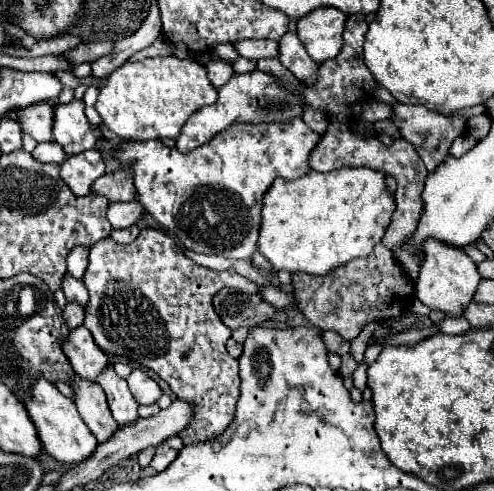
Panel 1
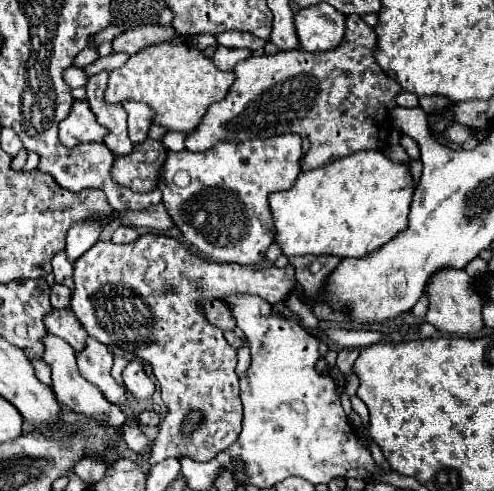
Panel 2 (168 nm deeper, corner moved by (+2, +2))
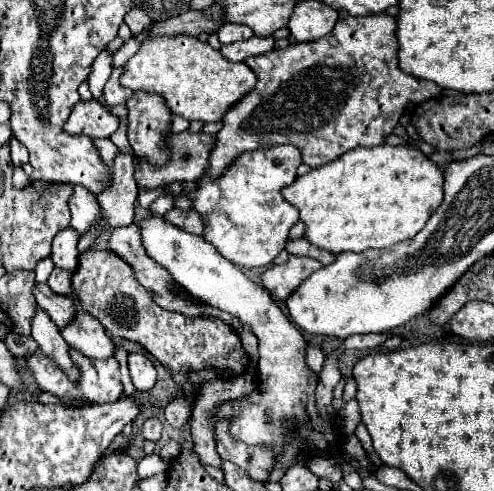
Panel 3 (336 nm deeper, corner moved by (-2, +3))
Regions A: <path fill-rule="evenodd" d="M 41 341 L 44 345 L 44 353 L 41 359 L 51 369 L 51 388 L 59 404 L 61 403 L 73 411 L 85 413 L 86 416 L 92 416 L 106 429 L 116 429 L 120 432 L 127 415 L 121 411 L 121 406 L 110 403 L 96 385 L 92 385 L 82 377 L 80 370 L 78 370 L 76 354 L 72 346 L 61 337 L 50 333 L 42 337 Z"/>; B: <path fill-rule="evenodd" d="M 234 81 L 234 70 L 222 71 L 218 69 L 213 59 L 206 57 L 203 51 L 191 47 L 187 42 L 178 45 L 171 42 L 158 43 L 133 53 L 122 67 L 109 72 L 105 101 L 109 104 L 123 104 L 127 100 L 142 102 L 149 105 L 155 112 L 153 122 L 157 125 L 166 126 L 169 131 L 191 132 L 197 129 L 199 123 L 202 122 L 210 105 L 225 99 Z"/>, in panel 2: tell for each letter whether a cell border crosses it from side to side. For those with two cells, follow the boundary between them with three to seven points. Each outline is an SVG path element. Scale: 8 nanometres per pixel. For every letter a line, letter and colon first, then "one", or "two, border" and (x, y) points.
A: one
B: one

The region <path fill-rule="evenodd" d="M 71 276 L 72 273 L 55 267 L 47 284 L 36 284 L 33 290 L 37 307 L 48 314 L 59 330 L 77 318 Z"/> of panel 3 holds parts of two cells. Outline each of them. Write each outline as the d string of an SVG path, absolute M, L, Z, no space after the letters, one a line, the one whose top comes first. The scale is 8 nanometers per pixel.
M55 267L48 277L48 286L49 288L51 288L51 291L53 293L59 296L74 297L71 276L72 273L67 271L61 271L60 268Z
M48 283L36 284L33 293L37 307L48 314L49 320L52 320L59 330L63 330L77 318L74 297L53 293Z

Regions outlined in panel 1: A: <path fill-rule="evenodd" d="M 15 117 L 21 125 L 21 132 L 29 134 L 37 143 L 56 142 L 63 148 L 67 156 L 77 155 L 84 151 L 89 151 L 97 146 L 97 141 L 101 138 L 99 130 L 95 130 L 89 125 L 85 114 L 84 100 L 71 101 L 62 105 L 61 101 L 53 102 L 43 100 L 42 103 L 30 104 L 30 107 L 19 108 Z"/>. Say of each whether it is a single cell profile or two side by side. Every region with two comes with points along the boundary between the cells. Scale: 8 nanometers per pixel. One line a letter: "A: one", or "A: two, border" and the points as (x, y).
A: two, border (56, 103), (52, 110), (53, 141)

